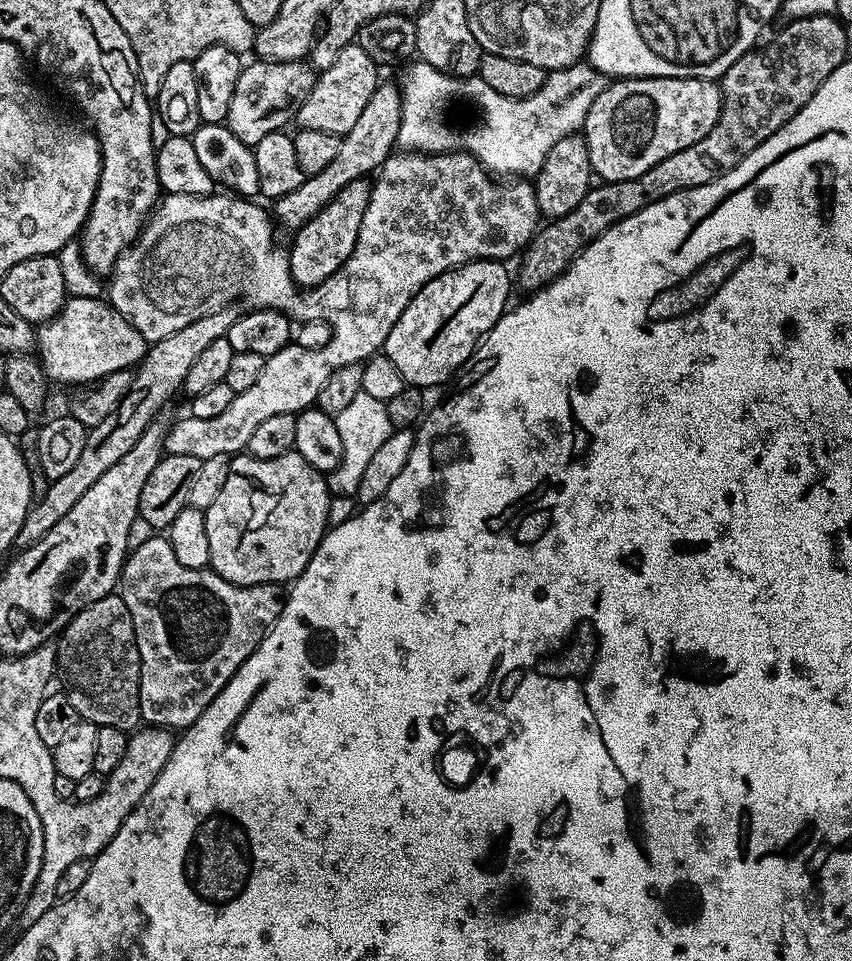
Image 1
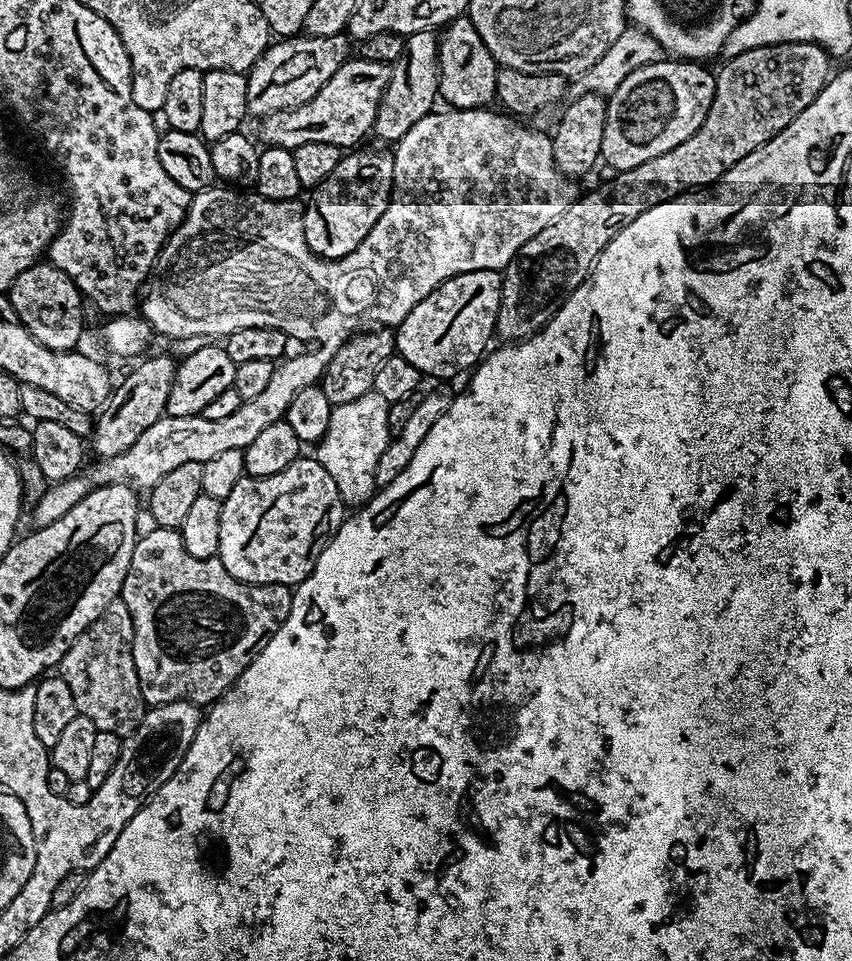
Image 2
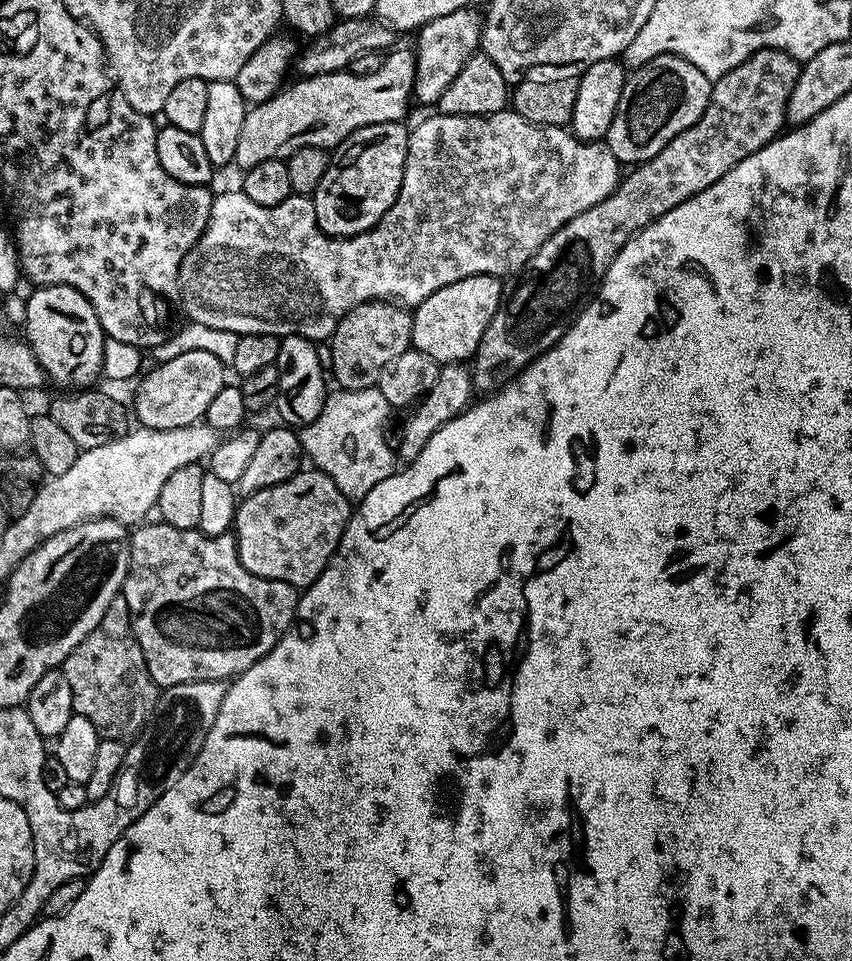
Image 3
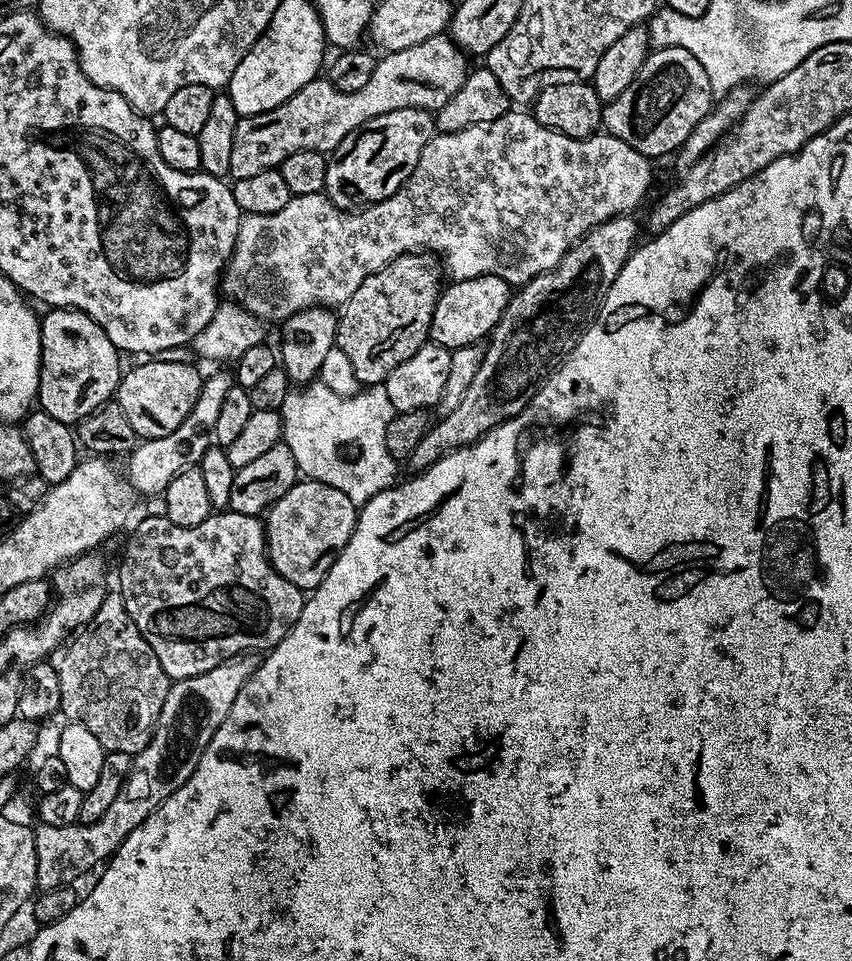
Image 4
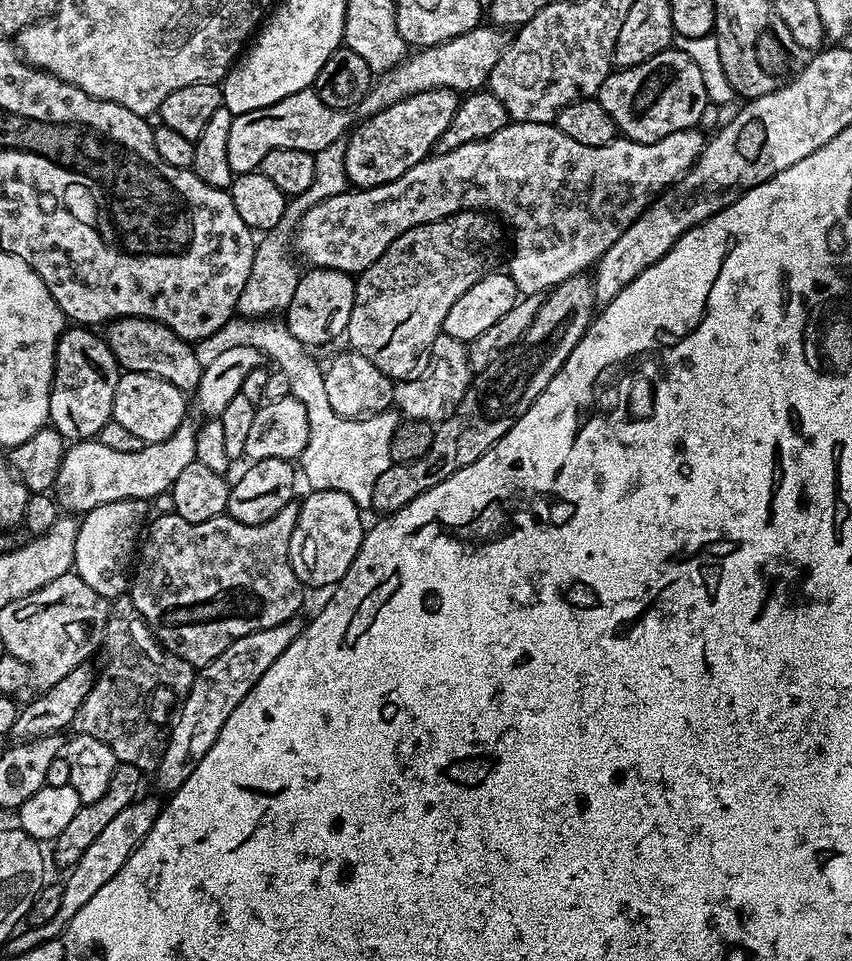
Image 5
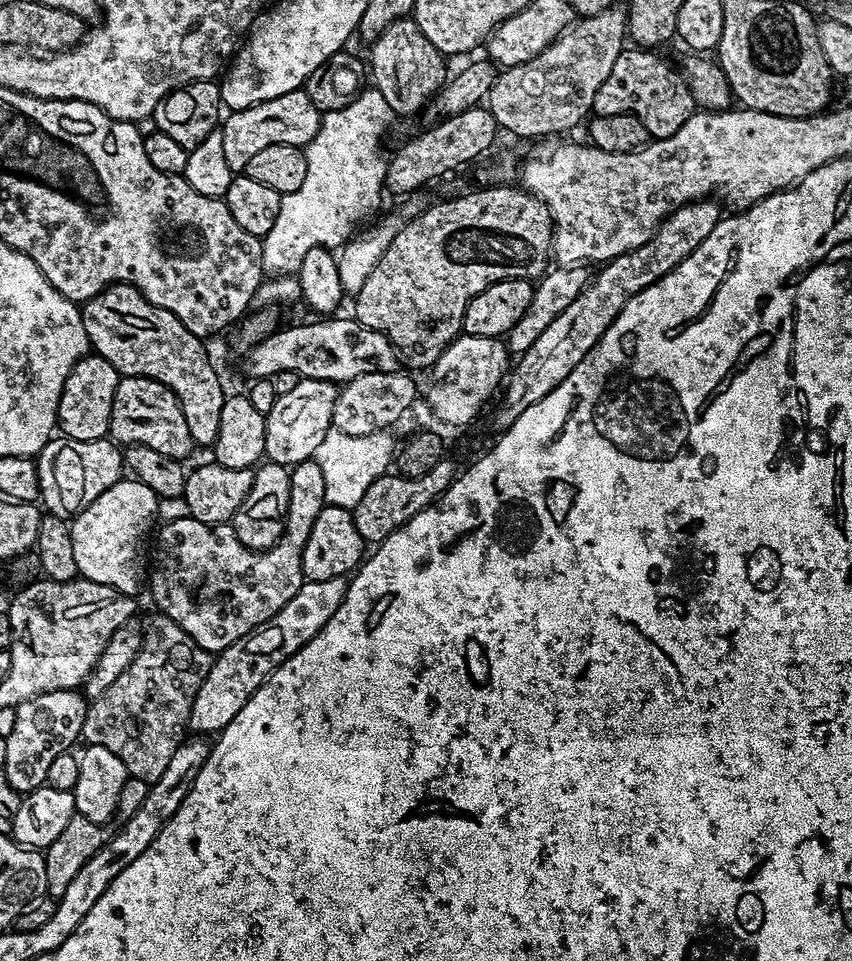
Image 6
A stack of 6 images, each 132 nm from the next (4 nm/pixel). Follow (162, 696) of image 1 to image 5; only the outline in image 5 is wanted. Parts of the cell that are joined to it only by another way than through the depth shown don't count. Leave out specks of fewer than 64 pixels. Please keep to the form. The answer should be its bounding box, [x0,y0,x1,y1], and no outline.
[130,502,305,666]

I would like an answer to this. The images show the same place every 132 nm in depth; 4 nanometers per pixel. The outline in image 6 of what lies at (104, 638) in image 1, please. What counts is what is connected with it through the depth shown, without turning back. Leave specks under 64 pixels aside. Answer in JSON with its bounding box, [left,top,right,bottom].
[80,614,213,785]

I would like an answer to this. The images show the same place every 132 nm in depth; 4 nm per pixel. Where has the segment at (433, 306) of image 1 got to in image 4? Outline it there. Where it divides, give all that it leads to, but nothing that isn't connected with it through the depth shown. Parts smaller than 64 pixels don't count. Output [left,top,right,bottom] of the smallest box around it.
[428,276,510,350]

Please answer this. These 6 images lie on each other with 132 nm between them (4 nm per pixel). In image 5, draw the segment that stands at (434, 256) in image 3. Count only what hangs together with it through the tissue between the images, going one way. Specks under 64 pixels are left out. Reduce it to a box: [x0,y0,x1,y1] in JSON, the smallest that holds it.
[294,122,706,296]

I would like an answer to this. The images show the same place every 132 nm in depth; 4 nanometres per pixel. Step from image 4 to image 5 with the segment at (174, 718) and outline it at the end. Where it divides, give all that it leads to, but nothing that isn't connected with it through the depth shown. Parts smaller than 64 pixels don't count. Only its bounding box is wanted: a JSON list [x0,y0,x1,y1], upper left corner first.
[154,618,302,794]

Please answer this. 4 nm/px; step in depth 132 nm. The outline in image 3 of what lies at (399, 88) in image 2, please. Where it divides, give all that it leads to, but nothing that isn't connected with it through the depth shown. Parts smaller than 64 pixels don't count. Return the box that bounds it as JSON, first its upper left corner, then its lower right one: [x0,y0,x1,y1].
[412,8,484,105]

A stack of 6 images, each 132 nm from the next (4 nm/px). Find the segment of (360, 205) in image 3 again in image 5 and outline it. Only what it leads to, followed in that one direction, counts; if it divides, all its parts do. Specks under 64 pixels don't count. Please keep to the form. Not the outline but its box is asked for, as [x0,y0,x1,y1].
[345,88,461,190]

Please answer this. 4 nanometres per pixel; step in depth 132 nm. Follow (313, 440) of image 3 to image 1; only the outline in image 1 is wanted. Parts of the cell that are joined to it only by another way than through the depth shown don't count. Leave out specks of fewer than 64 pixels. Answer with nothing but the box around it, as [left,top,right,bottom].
[327,392,393,525]

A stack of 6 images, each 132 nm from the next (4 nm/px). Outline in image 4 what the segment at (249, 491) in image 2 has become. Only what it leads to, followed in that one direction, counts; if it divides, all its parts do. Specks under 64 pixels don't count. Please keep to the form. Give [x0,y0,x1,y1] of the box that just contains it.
[266,478,357,590]

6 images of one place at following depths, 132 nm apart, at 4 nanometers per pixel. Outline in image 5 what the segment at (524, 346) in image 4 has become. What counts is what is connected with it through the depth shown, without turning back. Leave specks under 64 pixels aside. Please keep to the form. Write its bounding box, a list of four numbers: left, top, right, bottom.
[371,275,597,514]

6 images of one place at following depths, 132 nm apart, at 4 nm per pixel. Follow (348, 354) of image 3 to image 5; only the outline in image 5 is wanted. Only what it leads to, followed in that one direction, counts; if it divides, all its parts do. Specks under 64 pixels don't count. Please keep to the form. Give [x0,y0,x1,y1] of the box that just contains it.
[346,210,501,382]

